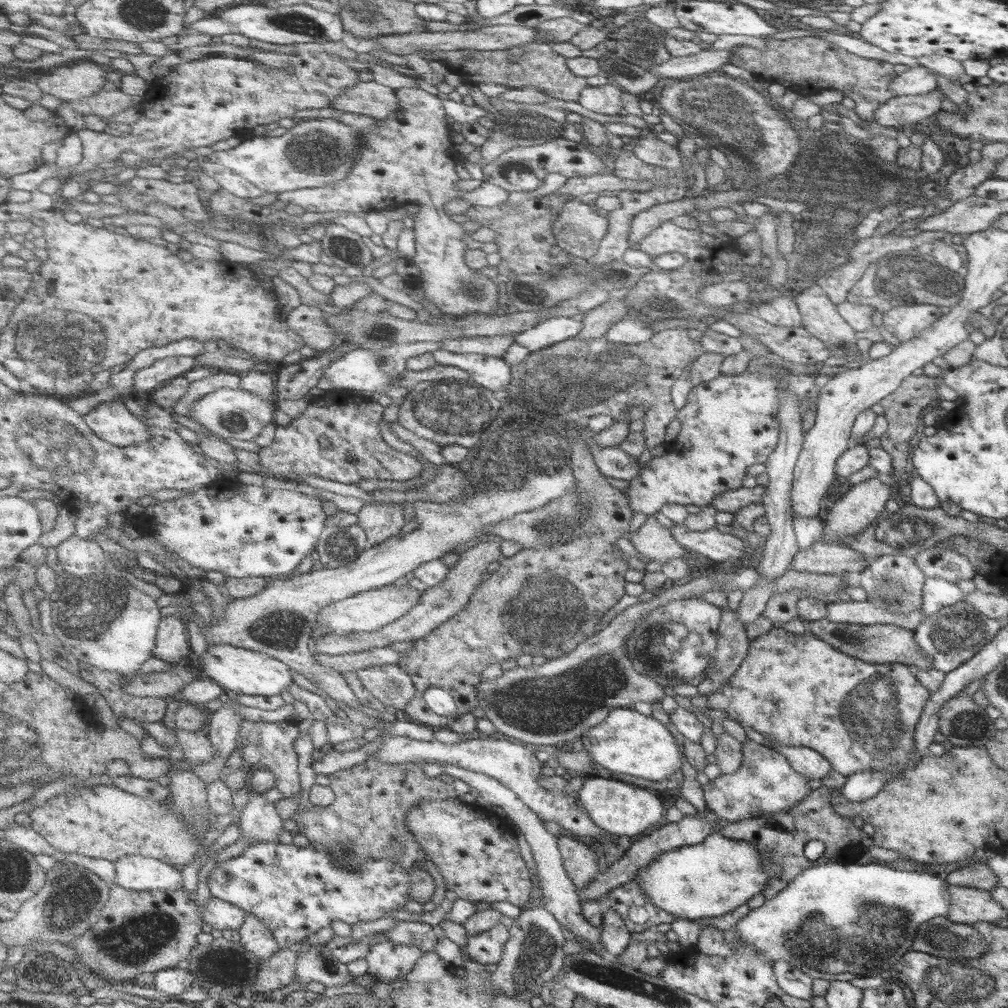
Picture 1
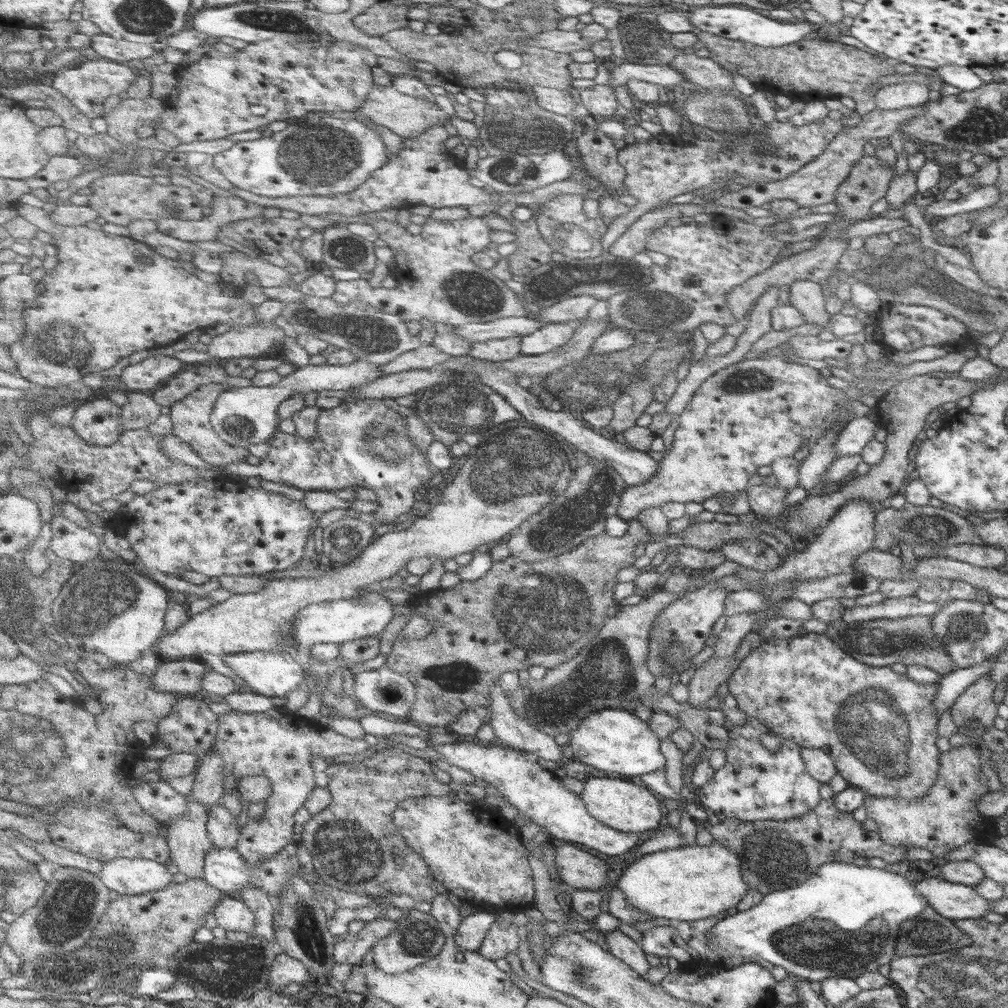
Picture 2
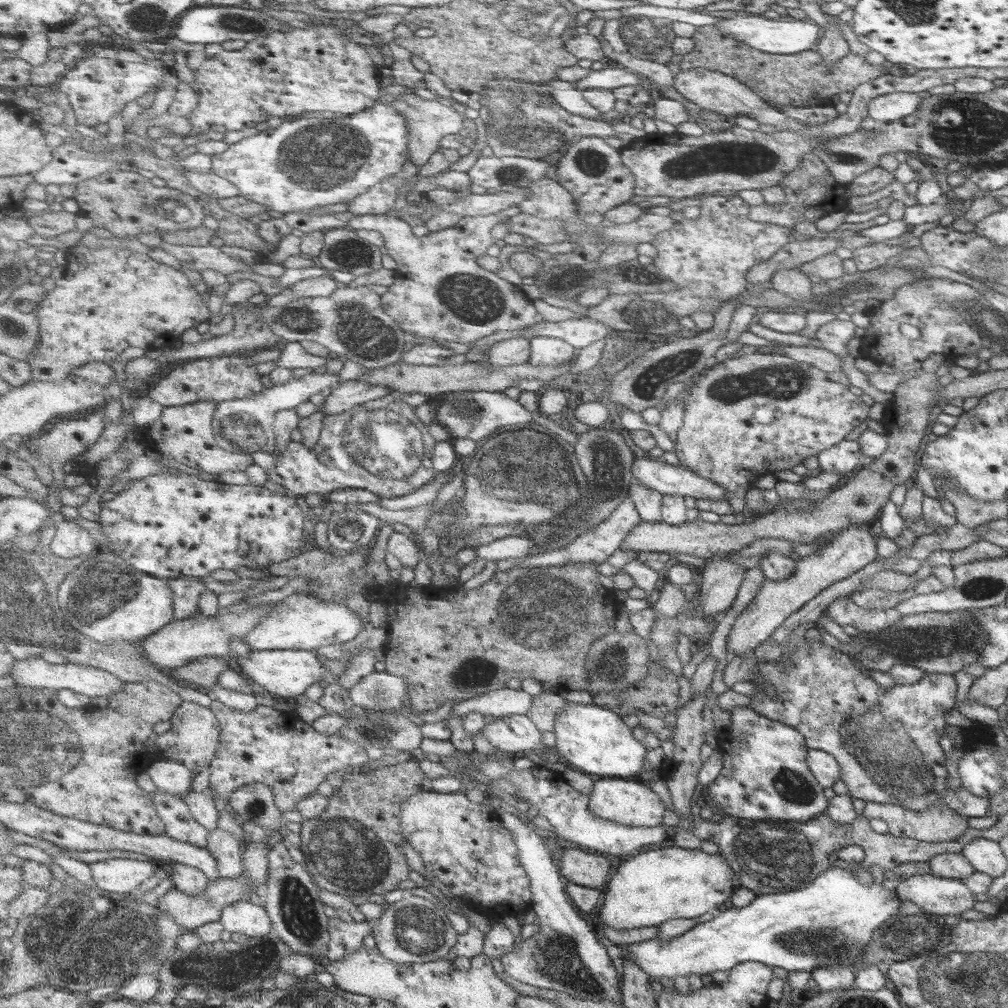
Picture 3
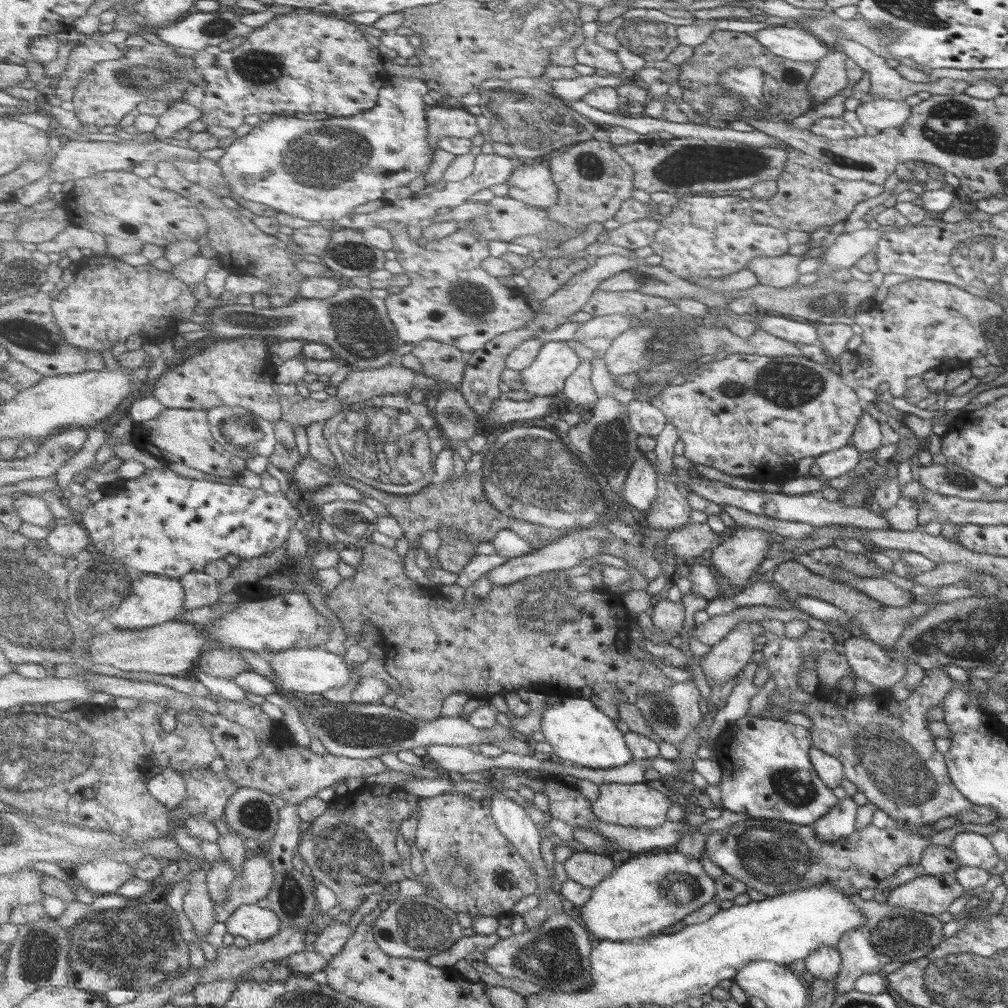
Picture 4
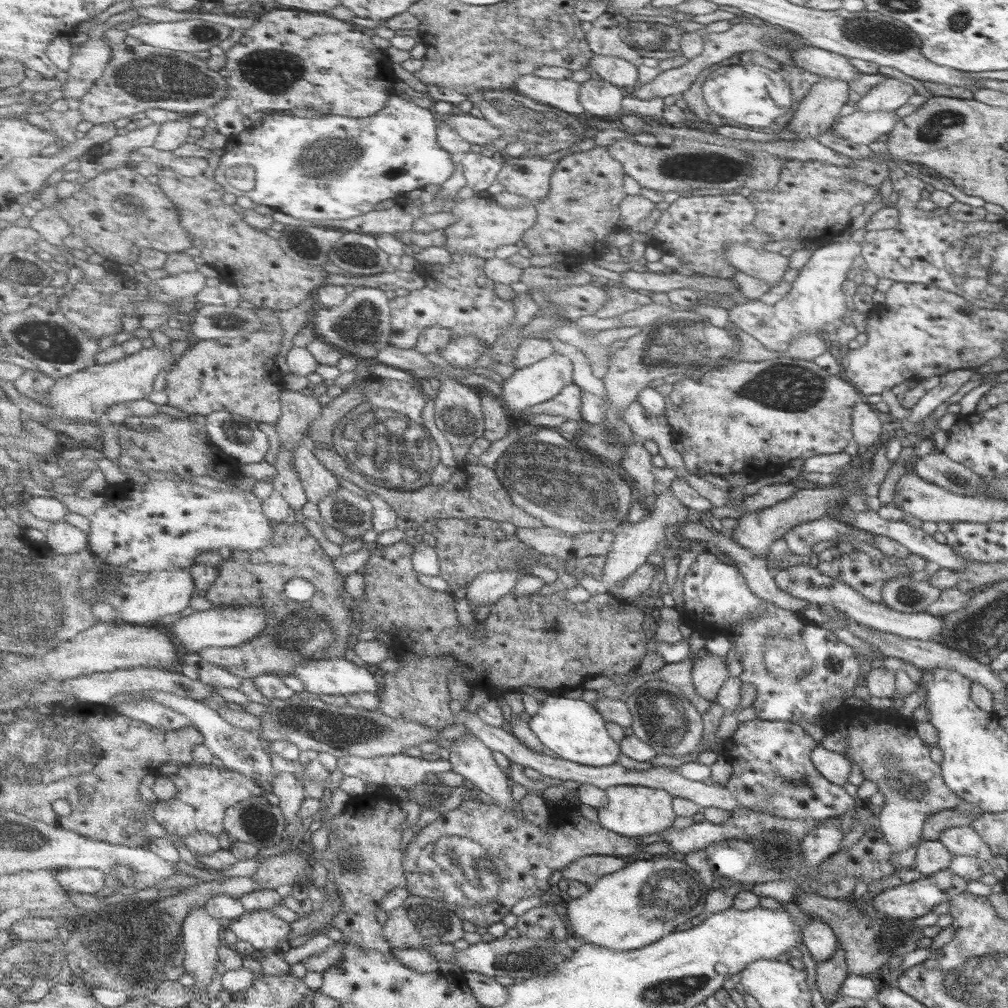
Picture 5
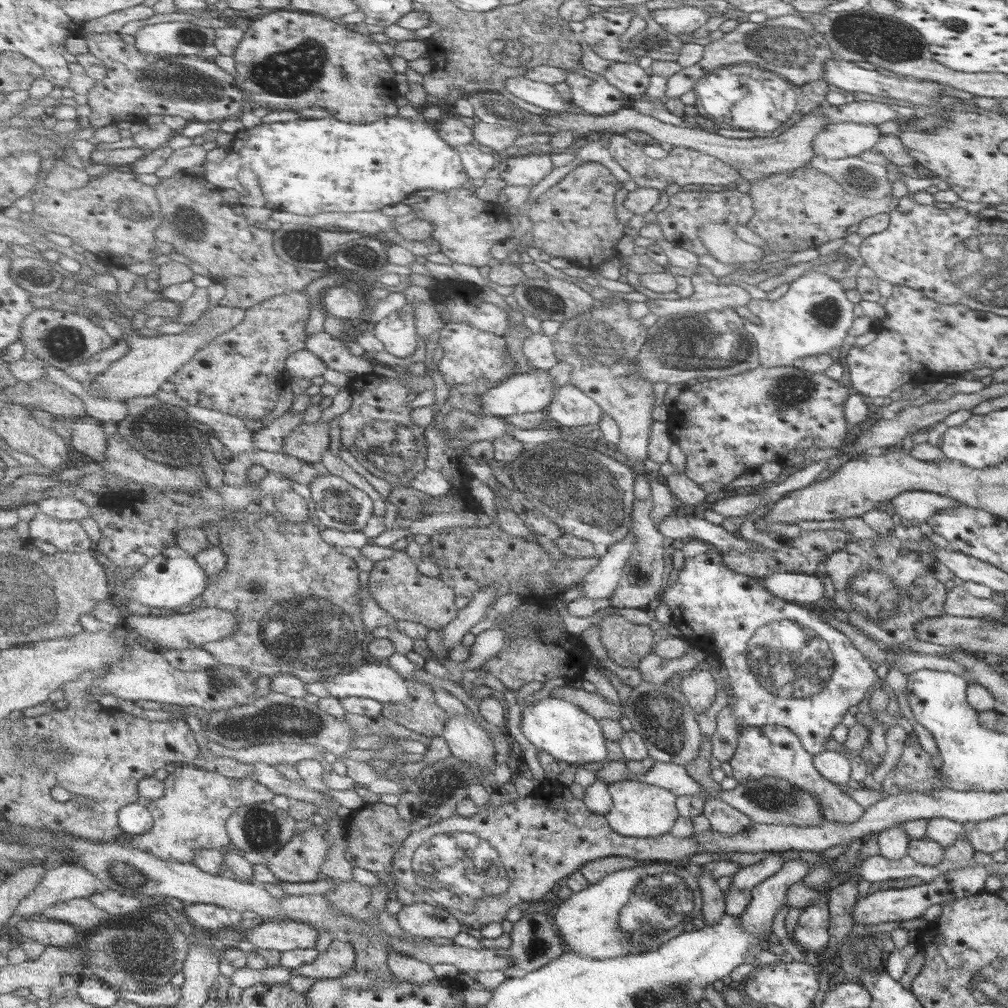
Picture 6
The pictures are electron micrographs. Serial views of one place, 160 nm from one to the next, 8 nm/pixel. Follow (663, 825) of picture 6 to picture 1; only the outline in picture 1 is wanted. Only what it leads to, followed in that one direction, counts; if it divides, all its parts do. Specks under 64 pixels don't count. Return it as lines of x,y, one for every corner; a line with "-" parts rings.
607,775
585,779
583,788
577,793
590,817
609,834
617,836
638,836
650,833
652,826
660,826
666,819
669,802
662,802
660,796
644,788
620,781

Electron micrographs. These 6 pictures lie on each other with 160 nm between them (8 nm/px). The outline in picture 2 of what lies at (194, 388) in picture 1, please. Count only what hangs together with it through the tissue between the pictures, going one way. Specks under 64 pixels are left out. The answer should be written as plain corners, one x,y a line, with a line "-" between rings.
225,384
202,385
198,390
189,394
184,400
177,402
171,407
171,418
174,422
173,433
181,436
188,441
196,450
204,456
204,460
215,464
218,468
228,466
229,464
241,463
250,456
250,450
247,446
234,446
225,441
213,427
212,415
217,400
230,391
231,388

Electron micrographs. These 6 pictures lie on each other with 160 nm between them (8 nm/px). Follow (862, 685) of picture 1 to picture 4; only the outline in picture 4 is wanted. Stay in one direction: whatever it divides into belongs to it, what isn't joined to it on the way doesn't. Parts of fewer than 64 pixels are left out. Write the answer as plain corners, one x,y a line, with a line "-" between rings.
929,669
925,672
924,678
922,678
920,684
916,686
916,690
906,698
906,700
902,700
902,702
896,702
899,708
884,708
883,704
890,704
890,702
882,702
877,694
872,696
861,696
854,693
854,691
844,691
837,684
834,688
830,686
822,686
820,685
818,690
812,695
812,702
806,702
806,706
804,706
804,715
812,720
812,728
809,729
812,732
813,736
813,747
818,748
826,754
834,755
834,758
840,759
840,761
844,764
844,780
849,780
856,785
857,791
862,792
864,796
870,801
871,804
874,804
879,810
884,811
886,815
892,822
896,822
896,824
900,823
904,826
902,829
908,830
910,833
916,833
917,830
922,825
934,824
936,821
947,818
954,817
954,815
958,815
958,813
964,813
964,811
970,811
972,803
969,802
968,799
959,791
956,787
956,784
953,780
950,780
951,776
948,776
948,771
946,770
946,765
944,764
944,757
938,750
936,750
936,746
934,746
934,738
932,738
932,734
930,734
930,730
928,730
928,724
930,724
930,718
926,718
928,716
928,710
930,708
942,707
942,703
946,700
946,697
954,691
954,680
946,674
944,670
941,669

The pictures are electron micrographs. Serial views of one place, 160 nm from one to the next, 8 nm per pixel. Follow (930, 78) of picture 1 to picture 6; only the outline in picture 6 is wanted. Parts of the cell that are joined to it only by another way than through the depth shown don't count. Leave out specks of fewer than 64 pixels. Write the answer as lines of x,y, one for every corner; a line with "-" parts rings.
830,123
824,130
820,131
818,136
815,136
813,152
829,159
859,156
861,152
872,150
881,135
878,125
875,124

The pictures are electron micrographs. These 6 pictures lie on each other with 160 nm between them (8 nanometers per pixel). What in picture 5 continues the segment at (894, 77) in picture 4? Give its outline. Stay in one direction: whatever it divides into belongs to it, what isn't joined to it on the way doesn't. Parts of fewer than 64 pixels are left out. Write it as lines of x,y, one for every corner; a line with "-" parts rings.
888,77
884,84
874,85
858,102
858,109
864,112
896,111
914,96
916,89
909,83

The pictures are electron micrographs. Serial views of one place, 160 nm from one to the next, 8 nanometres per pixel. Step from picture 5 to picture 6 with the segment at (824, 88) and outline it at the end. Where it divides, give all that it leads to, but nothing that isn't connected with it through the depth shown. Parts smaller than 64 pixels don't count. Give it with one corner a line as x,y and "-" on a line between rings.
824,102
824,104
818,105
779,136
754,137
751,139
727,138
717,132
713,133
706,130
696,130
694,127
682,127
664,123
658,120
658,118
654,118
654,116
638,112
633,106
628,106
606,116
589,113
582,114
581,111
577,114
553,111
552,114
544,115
544,122
556,127
558,130
572,131
573,135
576,135
575,138
584,138
590,132
598,132
600,134
610,132
614,135
627,135
627,132
632,129
643,130
648,134
652,133
659,142
668,142
673,146
688,147
702,151
707,155
714,155
716,158
722,159
722,162
733,166
746,182
751,183
766,179
774,174
786,173
808,164
809,160
815,155
813,152
815,136
818,136
820,131
829,125
829,120
823,113
825,105
829,104

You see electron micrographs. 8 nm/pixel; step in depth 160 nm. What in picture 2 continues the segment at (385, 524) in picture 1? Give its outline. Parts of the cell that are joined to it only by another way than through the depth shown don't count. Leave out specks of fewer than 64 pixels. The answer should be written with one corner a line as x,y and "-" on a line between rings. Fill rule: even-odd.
382,400
342,402
335,408
324,409
318,419
318,432
318,438
309,439
279,430
270,440
273,449
258,465
244,461
218,468
204,460
200,451
174,433
165,436
164,450
170,458
199,469
207,468
242,477
259,476
303,491
334,492
360,487
374,490
380,498
375,512
377,515
367,517
374,525
395,523
402,514
414,508
416,491
427,492
432,487
434,472
431,471
430,460
422,452
420,442
410,440
406,416
392,410
-
391,429
397,434
390,435
388,431
-
322,452
331,454
331,464
322,462

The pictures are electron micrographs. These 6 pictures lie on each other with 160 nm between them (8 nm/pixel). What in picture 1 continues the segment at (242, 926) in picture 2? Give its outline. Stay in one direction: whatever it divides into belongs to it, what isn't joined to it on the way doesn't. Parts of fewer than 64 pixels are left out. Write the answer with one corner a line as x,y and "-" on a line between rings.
212,897
201,912
204,920
218,930
240,930
248,912
239,906
226,902
218,897

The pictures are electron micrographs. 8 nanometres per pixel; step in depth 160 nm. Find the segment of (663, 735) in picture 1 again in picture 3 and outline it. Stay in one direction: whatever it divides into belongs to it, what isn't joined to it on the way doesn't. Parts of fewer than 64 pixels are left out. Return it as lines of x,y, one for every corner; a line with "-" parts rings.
569,703
558,713
556,721
557,749
571,765
598,778
624,779
640,775
648,760
648,750
634,734
624,718
602,706

